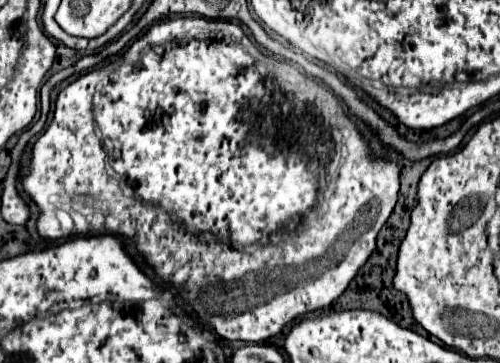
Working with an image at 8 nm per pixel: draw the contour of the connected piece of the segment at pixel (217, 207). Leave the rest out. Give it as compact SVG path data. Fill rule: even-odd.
M176 17L176 19L166 19L162 23L152 25L148 33L128 49L126 63L120 63L114 71L104 71L104 69L106 67L100 69L100 81L98 81L98 69L96 69L86 75L80 75L74 83L70 83L60 91L56 99L54 119L44 131L44 135L36 141L32 151L32 161L26 167L26 173L22 177L26 193L40 207L38 231L42 237L62 239L70 235L96 235L96 233L108 231L108 233L132 239L138 251L152 265L156 275L162 281L174 285L172 289L194 307L200 321L210 325L212 329L216 329L220 337L230 341L246 341L246 343L266 341L278 335L296 317L324 309L344 293L348 283L354 279L358 269L366 263L366 259L374 251L376 235L396 205L396 197L400 189L400 167L392 161L372 159L366 143L358 135L355 129L357 127L345 106L342 102L340 104L340 99L330 89L320 87L314 79L306 77L304 72L292 67L290 63L264 55L257 44L244 35L240 25L230 21L206 21L202 17ZM94 89L96 89L96 121L94 121L94 105L92 105ZM104 151L108 153L108 163L110 167L114 167L116 175L122 177L130 189L134 189L134 197L126 197L120 189L120 183L116 183L116 179L106 173ZM72 201L82 201L84 207L90 207L94 211L92 217L74 211ZM60 211L66 211L72 217L72 227L62 227L58 219ZM170 215L172 217L176 215L178 221L172 221Z

